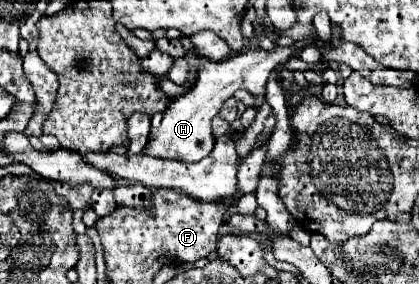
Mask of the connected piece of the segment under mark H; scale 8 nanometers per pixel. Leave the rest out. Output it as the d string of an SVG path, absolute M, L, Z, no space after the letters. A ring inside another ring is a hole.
M181 37L179 41L189 55L199 59L195 83L183 95L173 97L165 111L155 113L151 117L151 135L149 135L149 143L145 147L145 153L153 155L153 157L195 163L197 159L203 159L205 155L209 155L209 151L213 151L215 137L211 131L211 119L219 113L221 105L239 89L245 89L245 91L257 95L257 103L254 107L261 105L265 101L265 83L268 81L269 73L277 65L283 65L291 57L299 55L303 47L313 43L313 37L305 37L301 41L295 41L293 45L287 45L287 47L273 47L269 51L265 51L261 47L255 47L255 49L251 47L245 53L237 53L237 55L223 59L223 61L209 61L209 59L197 55L189 37Z

